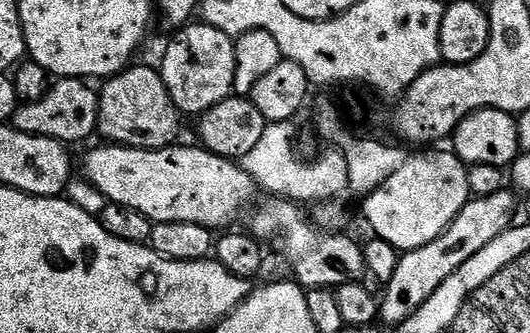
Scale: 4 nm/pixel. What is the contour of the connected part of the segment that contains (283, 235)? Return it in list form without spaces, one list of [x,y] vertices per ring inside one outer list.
[[[267,199],[255,217],[255,226],[249,232],[256,241],[268,243],[275,241],[274,248],[283,253],[291,264],[294,280],[304,290],[330,289],[345,284],[346,281],[358,281],[364,276],[363,250],[360,242],[350,241],[339,231],[319,228],[310,216],[302,213],[300,206],[291,200]]]

